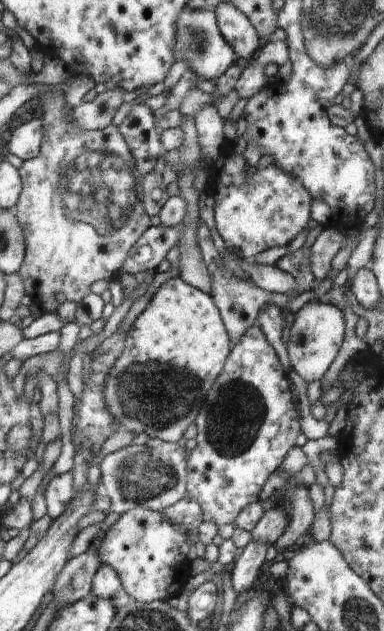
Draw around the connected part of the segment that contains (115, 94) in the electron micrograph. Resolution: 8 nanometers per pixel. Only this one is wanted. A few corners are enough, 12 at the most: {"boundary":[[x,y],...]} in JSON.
{"boundary":[[124,89],[105,90],[72,111],[80,130],[112,123]]}

